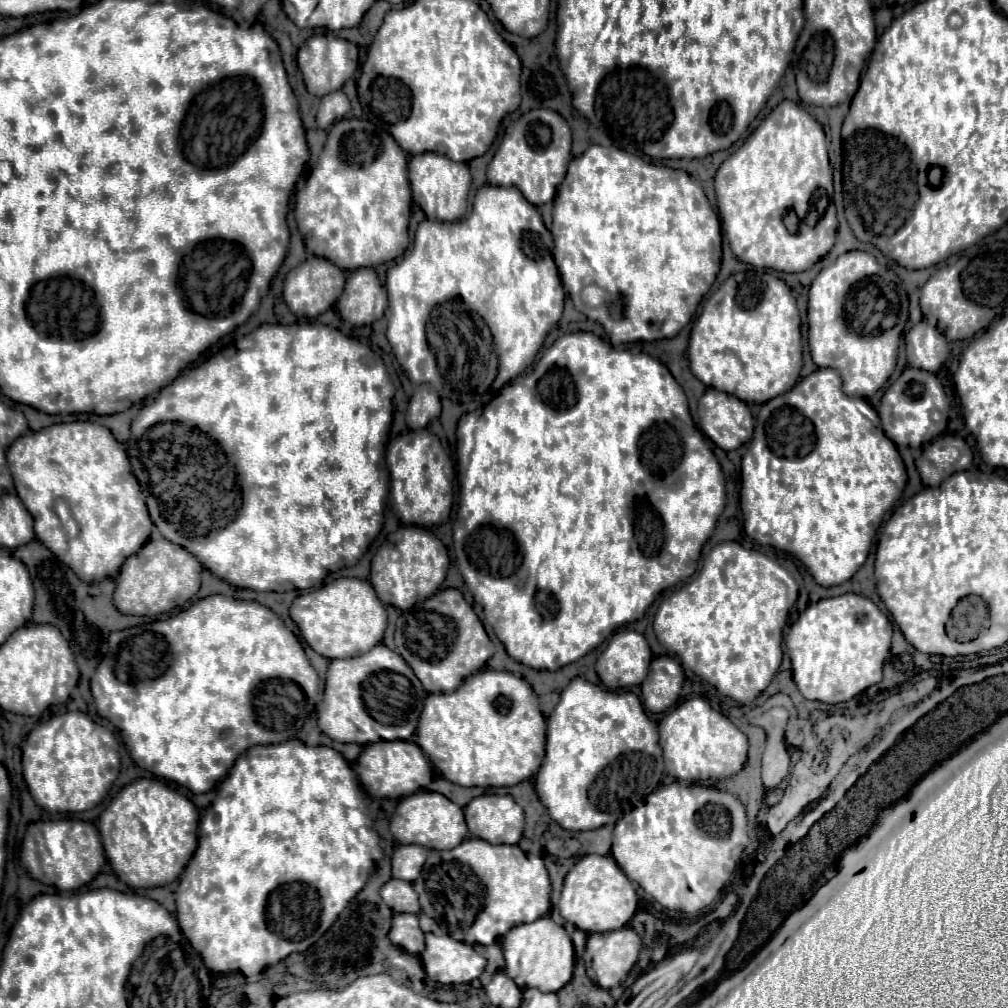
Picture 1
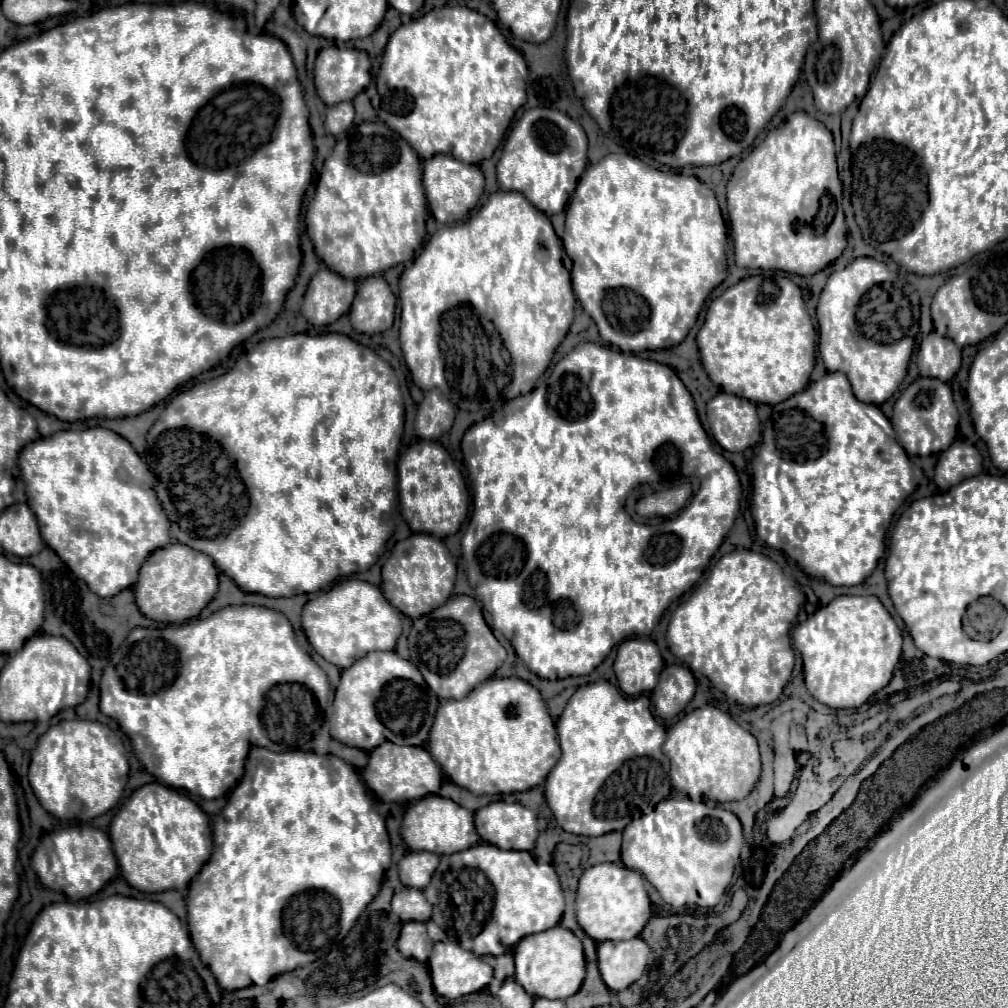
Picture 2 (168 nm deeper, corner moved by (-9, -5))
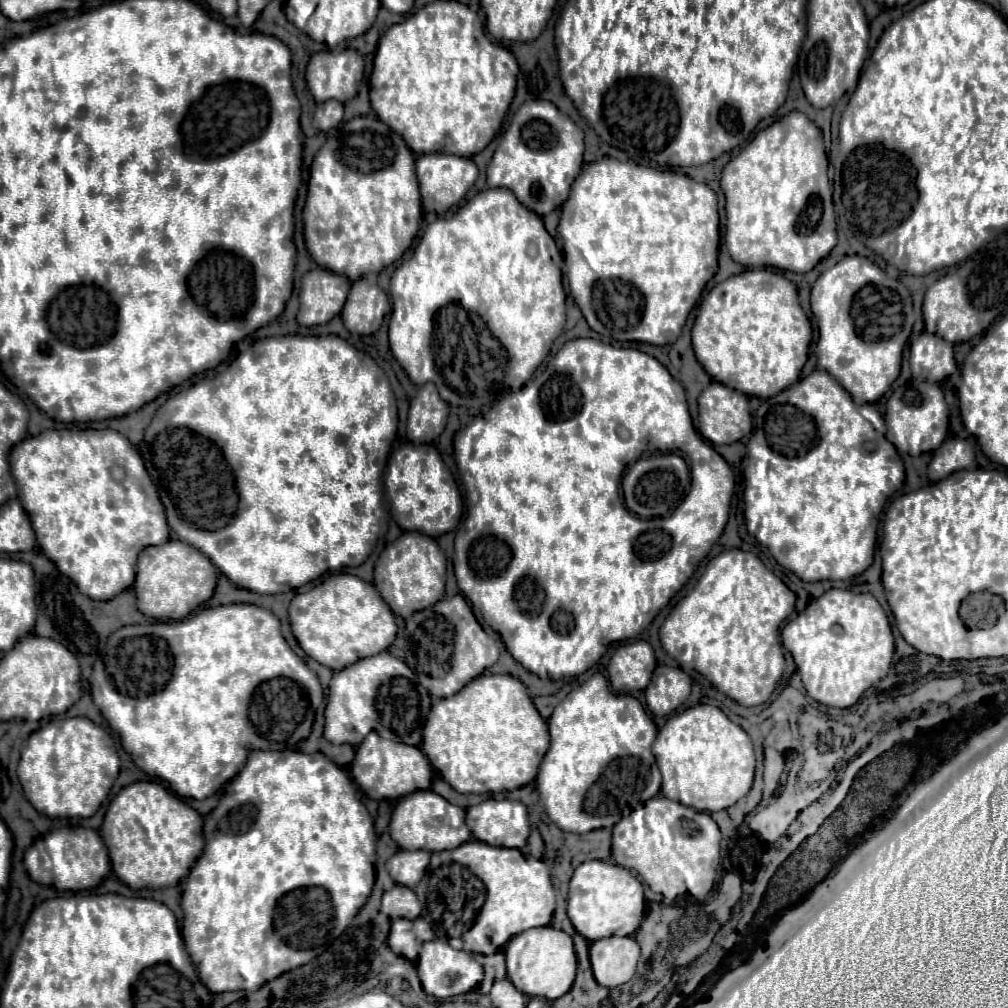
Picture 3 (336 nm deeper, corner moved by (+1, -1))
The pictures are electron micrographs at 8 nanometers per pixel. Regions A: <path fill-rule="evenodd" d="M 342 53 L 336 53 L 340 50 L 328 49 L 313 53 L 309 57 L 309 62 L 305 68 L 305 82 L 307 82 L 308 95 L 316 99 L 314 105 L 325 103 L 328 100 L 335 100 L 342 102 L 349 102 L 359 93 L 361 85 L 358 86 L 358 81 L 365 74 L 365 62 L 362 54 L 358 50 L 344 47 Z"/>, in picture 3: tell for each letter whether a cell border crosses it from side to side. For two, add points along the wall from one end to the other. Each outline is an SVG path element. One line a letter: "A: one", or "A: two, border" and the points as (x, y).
A: one

